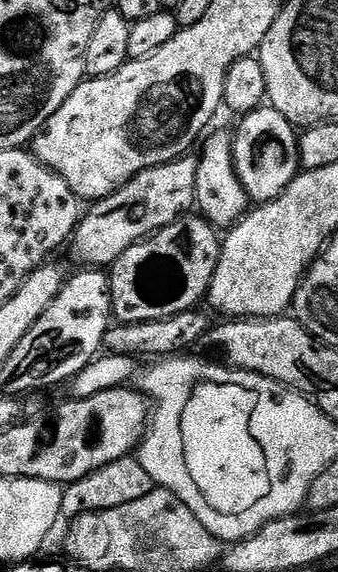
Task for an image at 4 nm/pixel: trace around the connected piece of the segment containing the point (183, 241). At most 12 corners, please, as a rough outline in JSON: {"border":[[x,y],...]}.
{"border":[[184,215],[109,269],[112,318],[196,308],[221,237]]}

